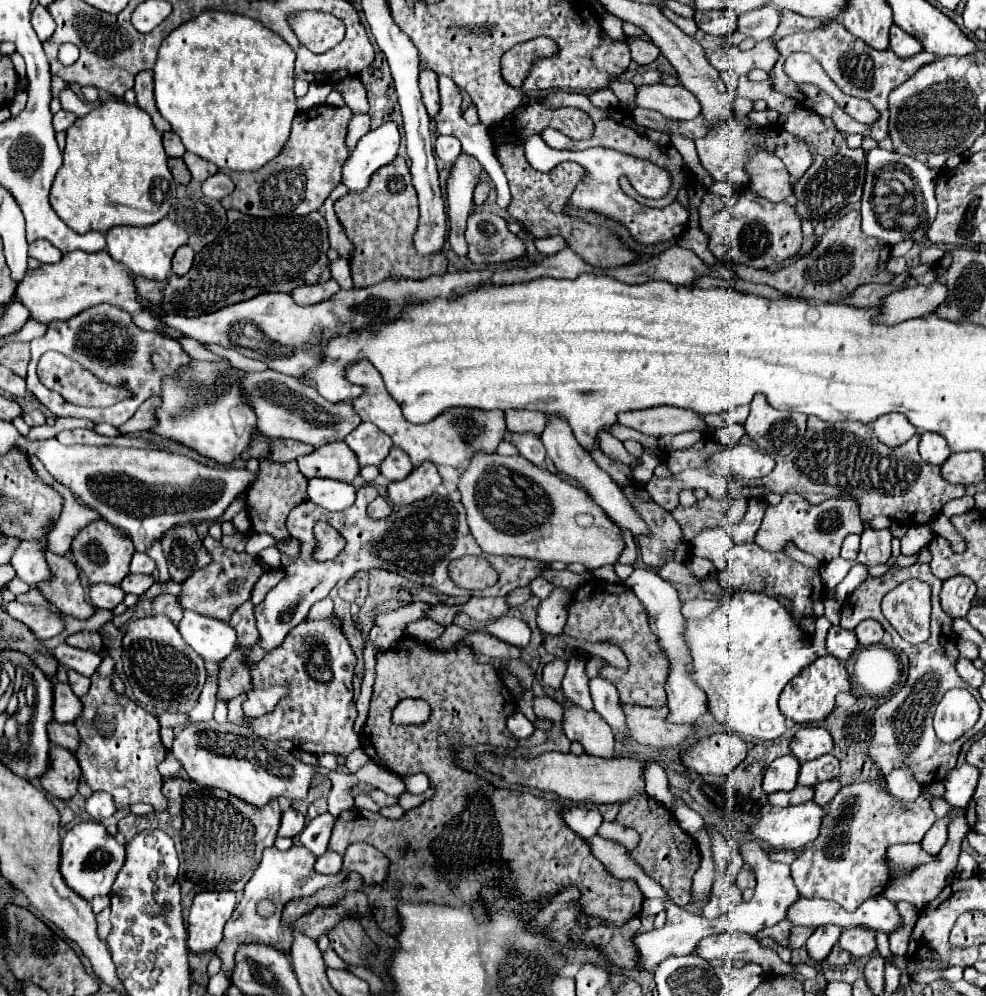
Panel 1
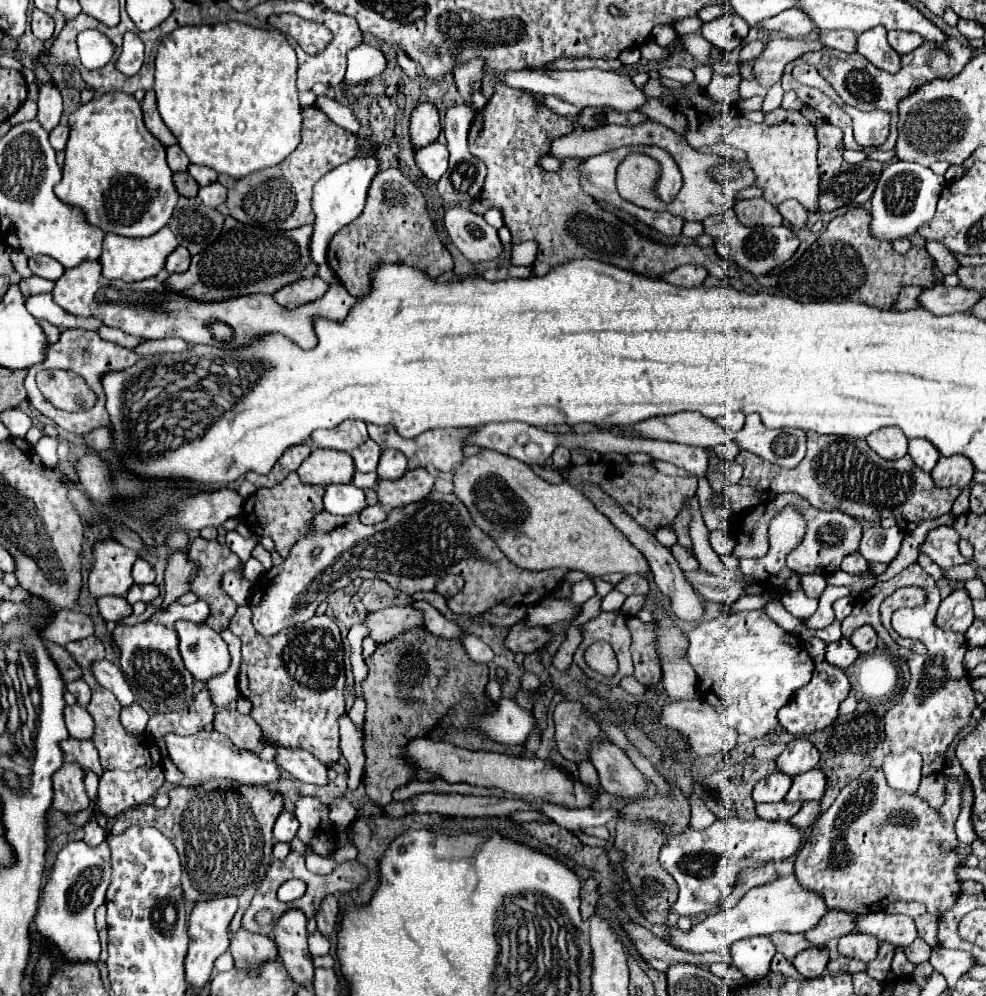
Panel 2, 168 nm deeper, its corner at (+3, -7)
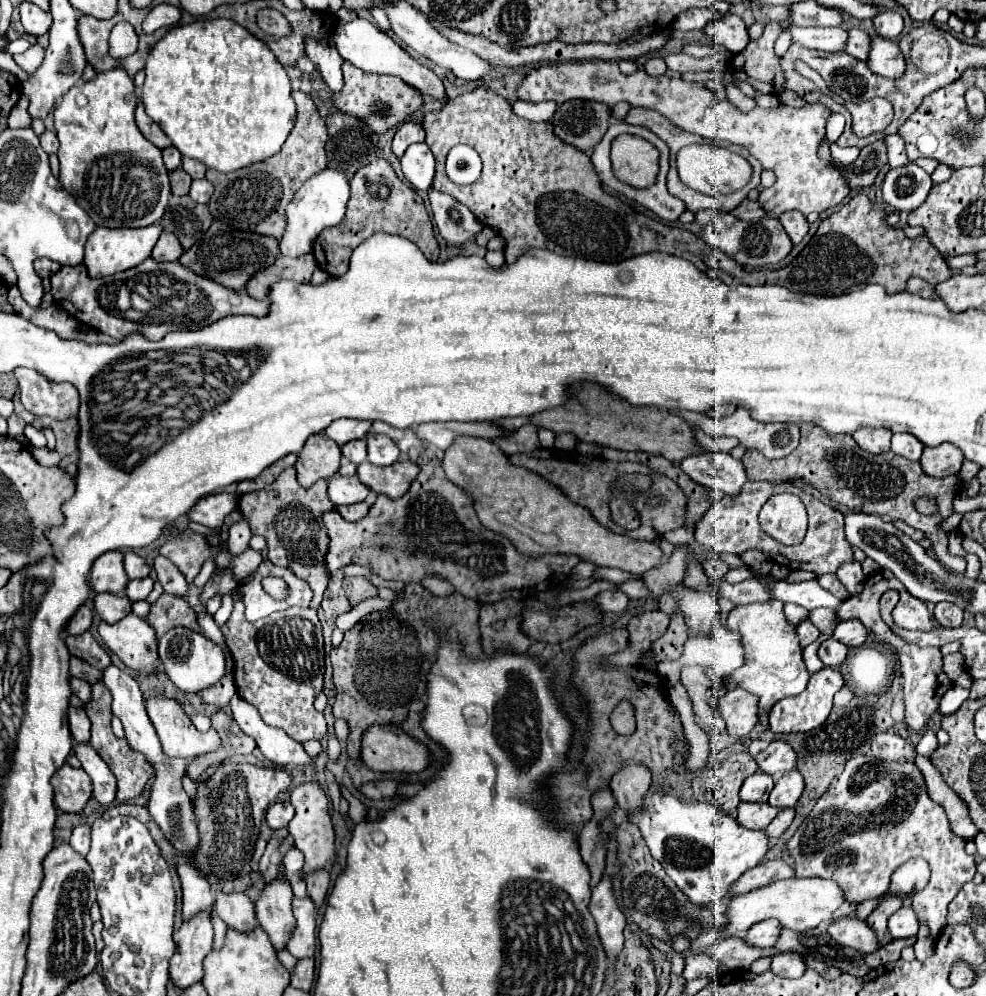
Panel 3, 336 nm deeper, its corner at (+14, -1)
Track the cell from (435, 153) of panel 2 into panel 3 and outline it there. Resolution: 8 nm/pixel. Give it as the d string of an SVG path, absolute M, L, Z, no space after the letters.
M415 143L405 151L405 155L401 157L401 169L413 189L427 191L435 175L435 159L427 143Z

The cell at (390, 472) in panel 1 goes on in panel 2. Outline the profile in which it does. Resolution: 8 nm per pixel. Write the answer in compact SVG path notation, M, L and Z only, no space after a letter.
M396 449L382 451L380 463L378 463L378 477L380 479L400 479L408 471L408 463L404 453Z

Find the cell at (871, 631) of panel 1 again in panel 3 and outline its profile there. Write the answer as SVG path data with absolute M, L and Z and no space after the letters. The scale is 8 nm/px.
M839 621L833 637L847 647L859 647L867 641L867 629L859 621Z

